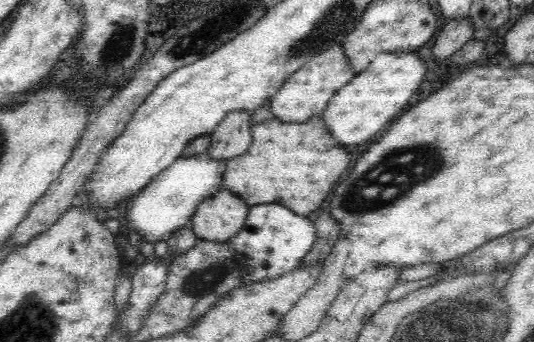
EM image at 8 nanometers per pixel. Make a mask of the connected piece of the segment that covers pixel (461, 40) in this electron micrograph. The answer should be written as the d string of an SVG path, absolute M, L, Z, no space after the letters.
M470 18L450 19L442 31L438 33L434 47L432 47L432 59L434 61L450 60L451 53L458 51L468 41L473 39L475 29L472 29Z

